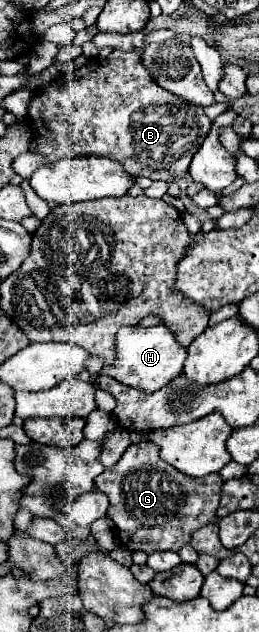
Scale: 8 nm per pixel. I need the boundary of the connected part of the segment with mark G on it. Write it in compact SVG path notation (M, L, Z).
M153 442L131 444L115 466L105 468L105 472L95 478L97 490L109 496L111 506L107 516L113 520L121 544L131 552L141 550L145 554L157 550L177 552L191 540L197 528L215 520L221 484L219 474L205 476L203 480L183 476L183 472L159 458L159 446Z

